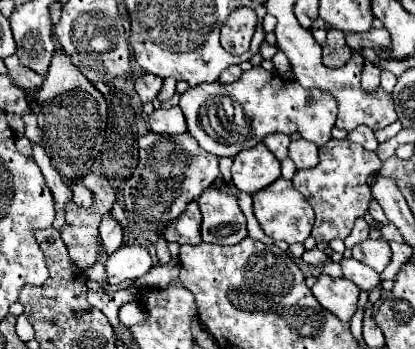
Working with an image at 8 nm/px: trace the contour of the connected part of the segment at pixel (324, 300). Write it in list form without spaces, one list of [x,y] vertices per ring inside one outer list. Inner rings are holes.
[[[320,275],[316,285],[312,287],[318,303],[334,313],[342,321],[350,321],[356,313],[360,289],[348,279],[332,279],[328,275]]]

